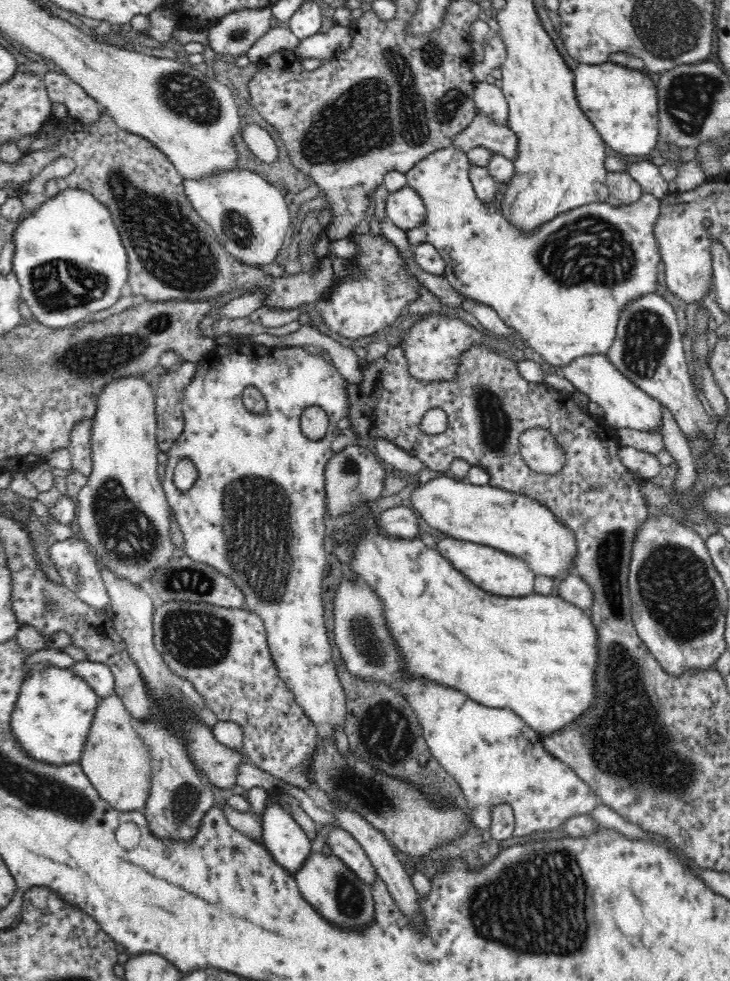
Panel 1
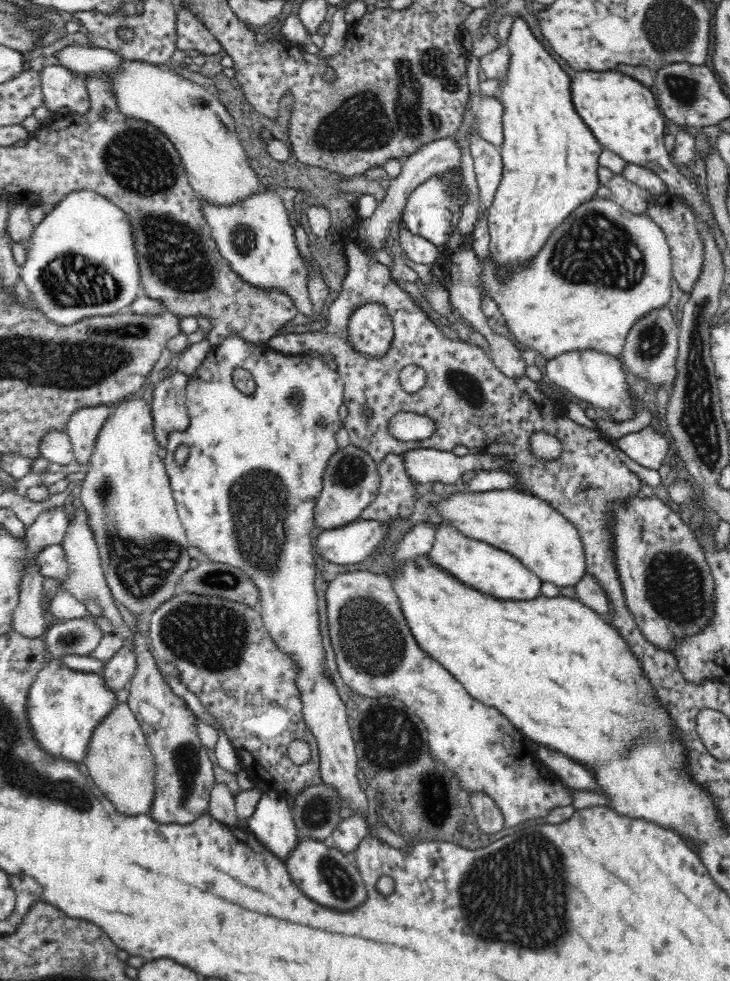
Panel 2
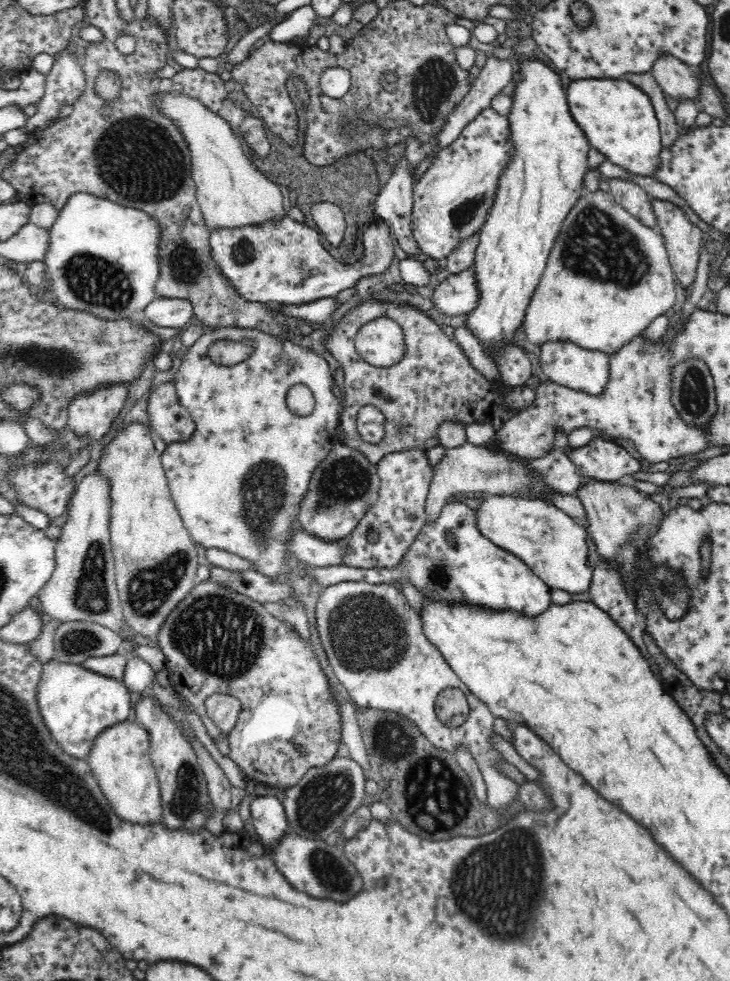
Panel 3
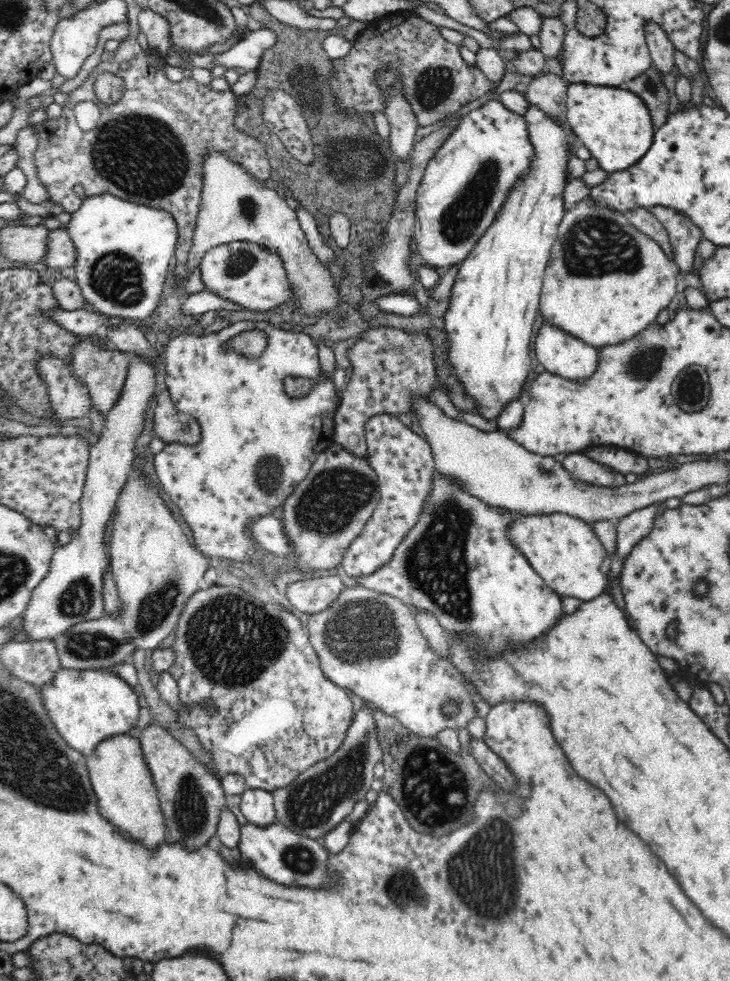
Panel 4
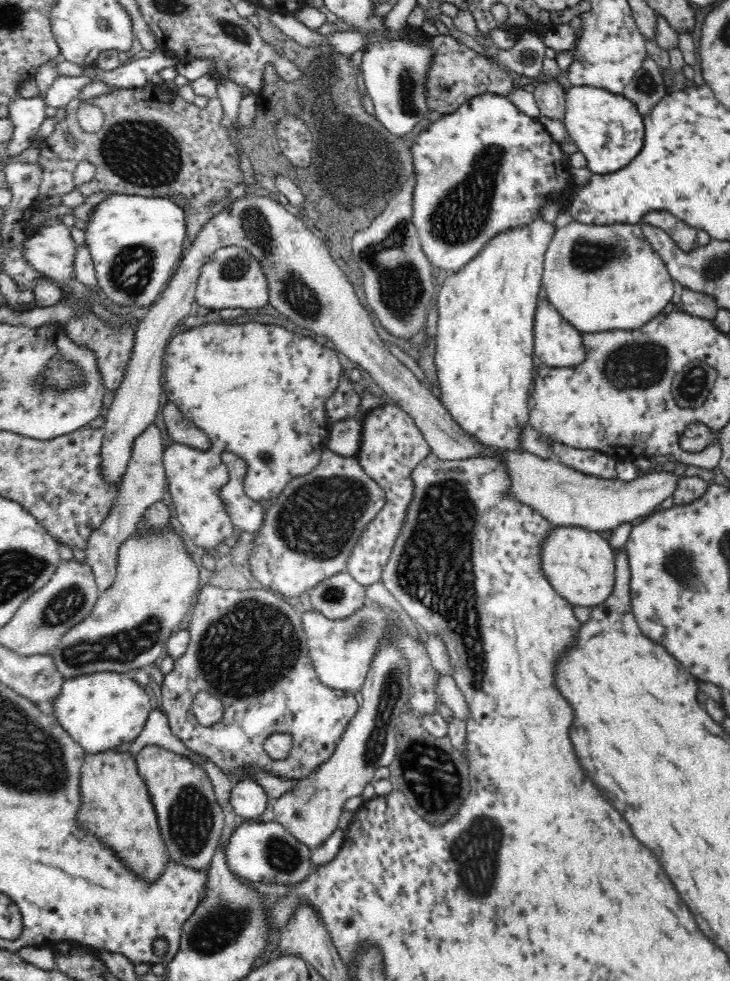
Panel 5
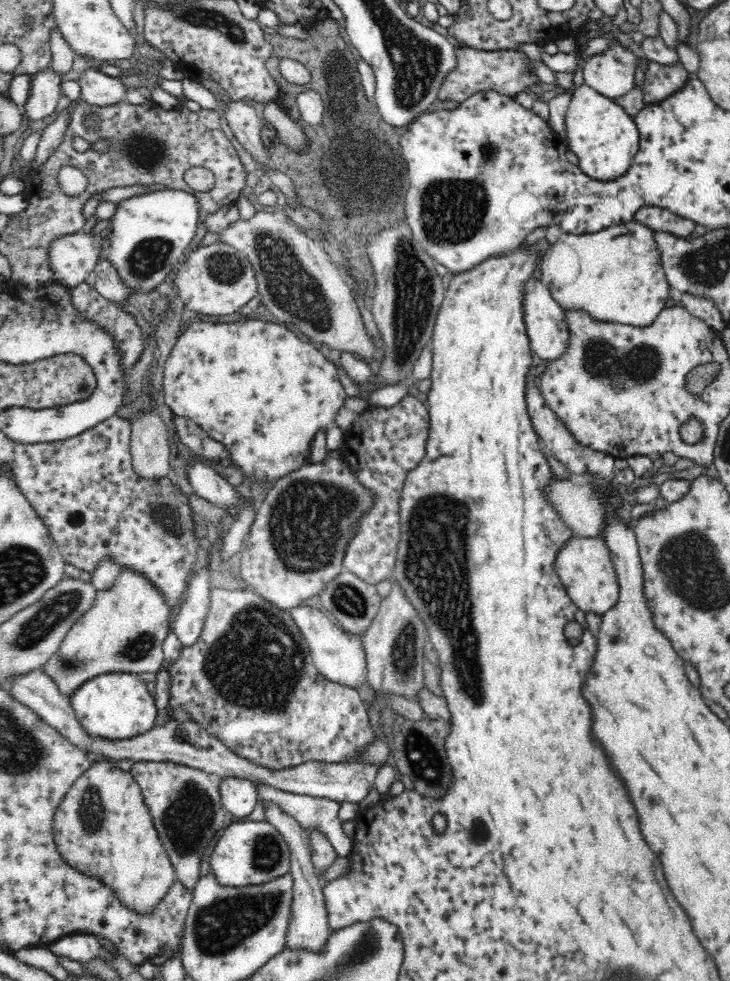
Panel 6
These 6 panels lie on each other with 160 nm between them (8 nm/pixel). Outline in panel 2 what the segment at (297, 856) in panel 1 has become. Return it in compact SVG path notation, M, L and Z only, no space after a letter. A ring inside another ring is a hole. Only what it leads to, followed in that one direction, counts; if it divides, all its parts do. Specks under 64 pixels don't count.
M275 791L262 792L254 815L247 820L246 827L283 862L299 843L293 812L286 798Z

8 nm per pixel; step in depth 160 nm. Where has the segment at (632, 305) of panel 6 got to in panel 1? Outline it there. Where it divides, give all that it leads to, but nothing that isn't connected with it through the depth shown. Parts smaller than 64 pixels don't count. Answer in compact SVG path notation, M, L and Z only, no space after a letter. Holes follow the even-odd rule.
M450 144L450 146L434 151L426 158L422 158L421 161L417 162L414 168L411 168L405 174L406 184L420 195L420 199L422 199L424 207L426 207L426 219L423 219L423 224L415 226L414 229L405 231L408 243L412 248L420 244L430 244L434 246L446 262L447 282L463 296L464 301L471 303L471 305L481 305L485 308L489 308L495 314L500 315L500 318L512 328L513 333L517 332L528 346L532 347L538 354L541 354L541 357L544 358L548 364L561 368L569 365L578 357L585 357L589 354L604 355L604 352L610 348L615 336L618 334L616 324L618 324L618 316L620 310L624 308L624 305L628 304L628 302L632 302L634 298L642 296L642 294L656 292L656 286L658 286L658 271L660 271L661 268L661 261L660 253L658 253L658 246L656 245L653 234L653 226L660 215L661 199L653 194L643 192L637 202L622 205L621 207L610 206L610 204L602 202L594 202L560 214L553 220L544 222L544 224L540 225L539 228L536 228L534 231L522 232L522 229L518 229L518 226L514 225L514 223L510 223L510 219L506 218L506 215L502 213L502 190L504 190L504 192L507 191L507 186L511 178L508 178L506 182L497 184L497 190L499 190L497 191L497 196L499 197L496 197L495 200L500 200L500 206L492 206L492 203L484 203L479 200L469 177L469 168L471 165L467 152L464 152L459 146Z

